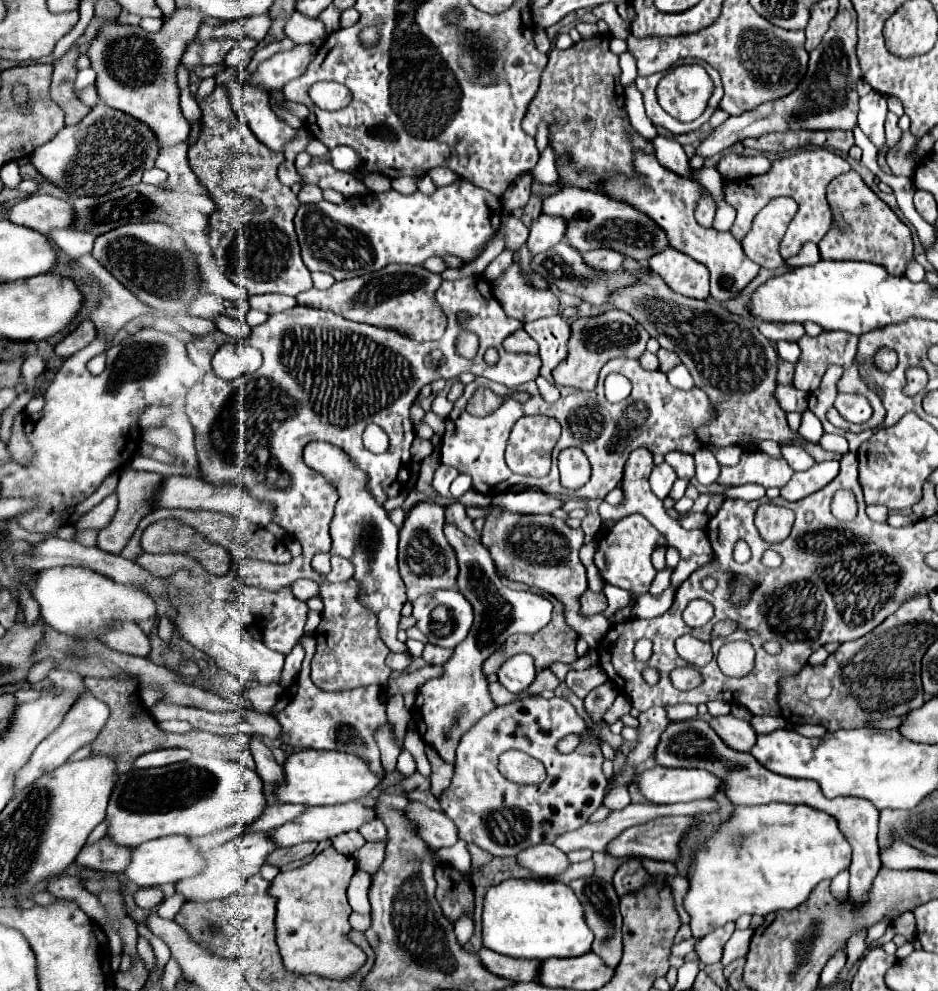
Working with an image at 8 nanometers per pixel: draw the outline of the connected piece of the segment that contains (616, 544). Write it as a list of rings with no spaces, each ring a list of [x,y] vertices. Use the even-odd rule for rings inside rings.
[[[632,514],[632,516],[626,516],[622,520],[618,520],[610,532],[598,542],[598,550],[596,550],[596,556],[594,556],[594,562],[600,570],[600,576],[604,578],[606,584],[612,584],[612,586],[618,586],[626,592],[630,592],[630,606],[626,606],[624,610],[618,610],[612,618],[610,618],[610,624],[620,624],[620,622],[626,622],[632,618],[632,606],[636,604],[636,600],[646,594],[650,590],[650,584],[656,576],[656,570],[650,562],[650,556],[656,548],[666,548],[666,538],[646,520],[642,518],[640,514]]]

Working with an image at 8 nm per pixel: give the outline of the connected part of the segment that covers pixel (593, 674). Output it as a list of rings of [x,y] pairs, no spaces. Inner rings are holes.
[[[594,666],[594,668],[590,668],[590,670],[584,670],[584,672],[568,672],[568,676],[566,676],[566,686],[576,694],[576,696],[580,696],[580,698],[584,698],[588,692],[590,692],[590,688],[594,688],[594,686],[600,686],[602,682],[606,682],[608,680],[608,676],[606,676],[606,672],[600,668],[600,666]]]

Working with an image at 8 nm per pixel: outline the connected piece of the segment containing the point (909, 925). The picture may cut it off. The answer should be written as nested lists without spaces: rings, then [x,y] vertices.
[[[906,912],[890,924],[885,934],[878,940],[874,941],[872,945],[884,944],[891,941],[895,935],[900,934],[911,941],[916,934],[916,921],[913,912]]]

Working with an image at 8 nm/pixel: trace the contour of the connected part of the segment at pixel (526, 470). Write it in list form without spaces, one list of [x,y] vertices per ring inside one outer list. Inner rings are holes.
[[[522,416],[506,446],[506,464],[522,476],[546,476],[552,450],[560,438],[560,426],[550,416]]]

